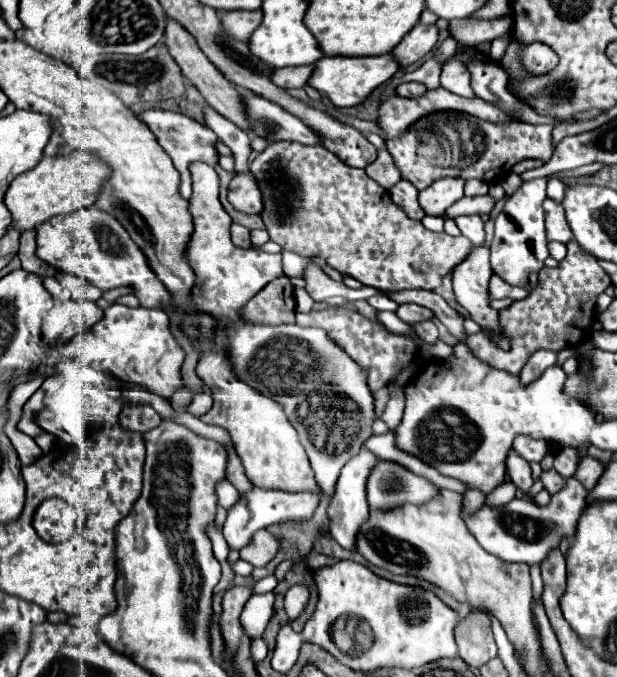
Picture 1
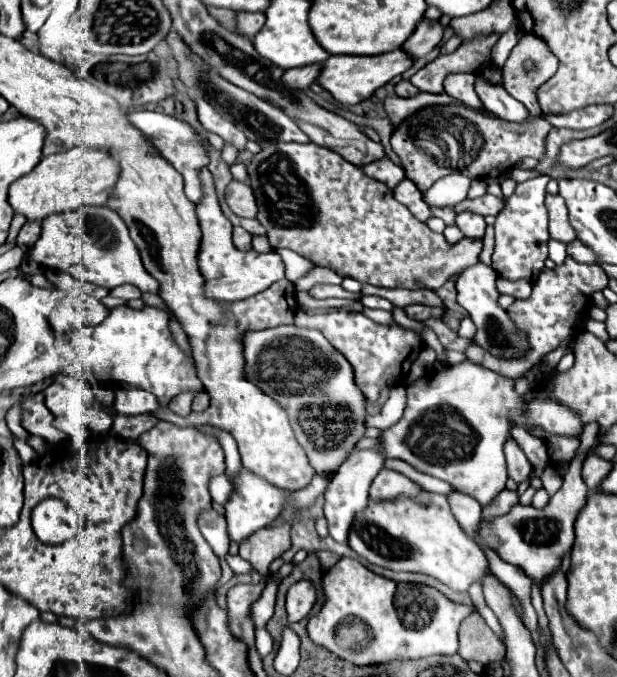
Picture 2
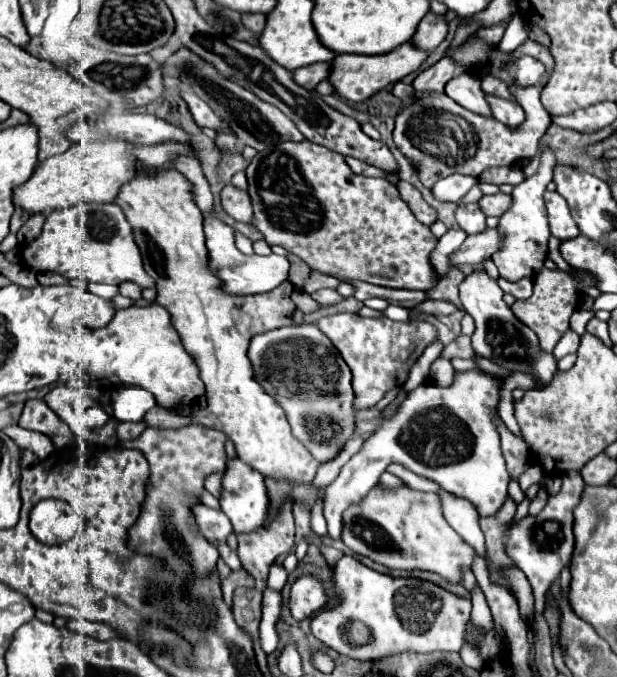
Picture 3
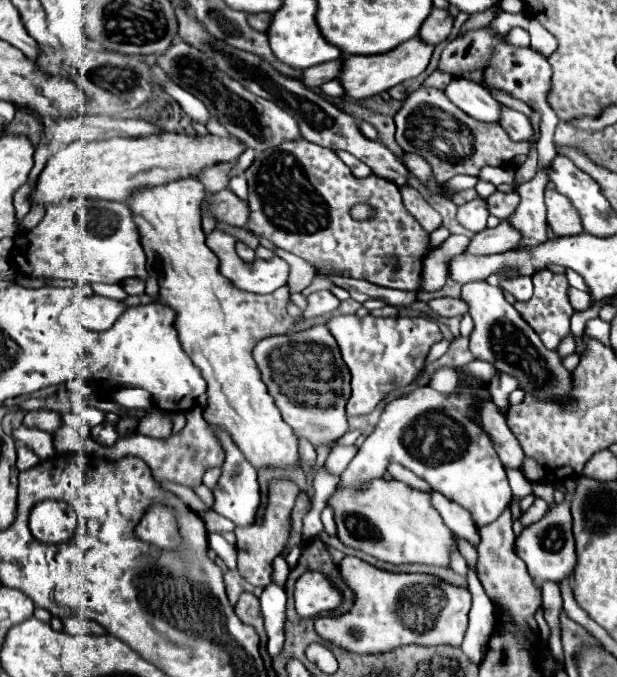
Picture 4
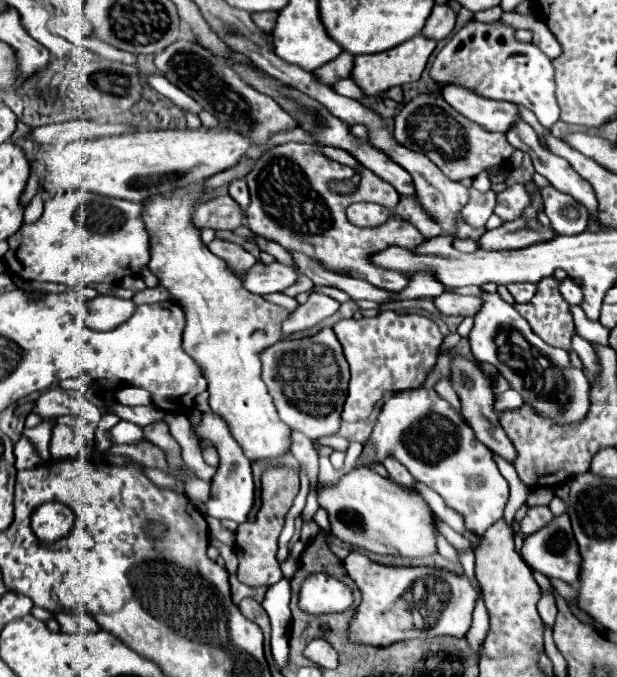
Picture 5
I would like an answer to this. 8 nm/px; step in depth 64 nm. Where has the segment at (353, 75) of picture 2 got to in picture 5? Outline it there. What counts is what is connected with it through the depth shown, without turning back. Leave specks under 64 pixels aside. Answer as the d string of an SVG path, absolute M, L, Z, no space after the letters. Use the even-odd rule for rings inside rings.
M422 34L414 36L412 40L406 40L404 44L388 50L388 52L380 52L380 54L368 54L368 56L356 56L354 60L354 70L352 70L352 78L354 82L364 90L366 96L376 96L386 92L392 86L402 86L408 82L416 82L432 54L432 50L436 48L436 42L430 38L424 38Z

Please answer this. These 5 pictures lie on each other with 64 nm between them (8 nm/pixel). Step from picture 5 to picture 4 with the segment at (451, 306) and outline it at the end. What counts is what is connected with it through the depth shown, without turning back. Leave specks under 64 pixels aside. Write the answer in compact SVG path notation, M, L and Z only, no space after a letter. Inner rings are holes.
M444 296L444 298L434 298L428 304L438 316L464 316L468 312L468 304L464 304L462 298Z

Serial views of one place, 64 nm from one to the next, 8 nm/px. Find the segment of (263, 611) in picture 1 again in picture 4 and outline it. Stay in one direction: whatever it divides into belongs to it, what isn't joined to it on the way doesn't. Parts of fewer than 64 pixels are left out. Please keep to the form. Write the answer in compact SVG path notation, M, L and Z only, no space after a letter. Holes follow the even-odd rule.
M280 554L276 560L274 560L274 584L284 584L286 578L288 578L288 564L286 564L286 556Z

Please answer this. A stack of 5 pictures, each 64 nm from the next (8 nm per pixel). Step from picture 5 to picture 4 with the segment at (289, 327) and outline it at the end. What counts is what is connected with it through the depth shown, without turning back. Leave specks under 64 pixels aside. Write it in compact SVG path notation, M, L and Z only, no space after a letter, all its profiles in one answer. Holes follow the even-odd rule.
M328 290L314 292L314 294L308 296L308 306L302 310L302 320L328 314L328 312L336 310L338 304L340 304L340 302L338 302L338 298L336 298L332 292L328 292Z

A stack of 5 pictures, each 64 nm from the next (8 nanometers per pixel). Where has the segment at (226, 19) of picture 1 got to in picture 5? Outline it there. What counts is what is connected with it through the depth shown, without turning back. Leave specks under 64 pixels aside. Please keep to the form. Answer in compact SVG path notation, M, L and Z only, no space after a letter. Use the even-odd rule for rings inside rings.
M258 12L258 14L252 14L254 24L260 30L264 30L264 32L272 32L272 28L276 24L276 18L278 18L278 12Z

